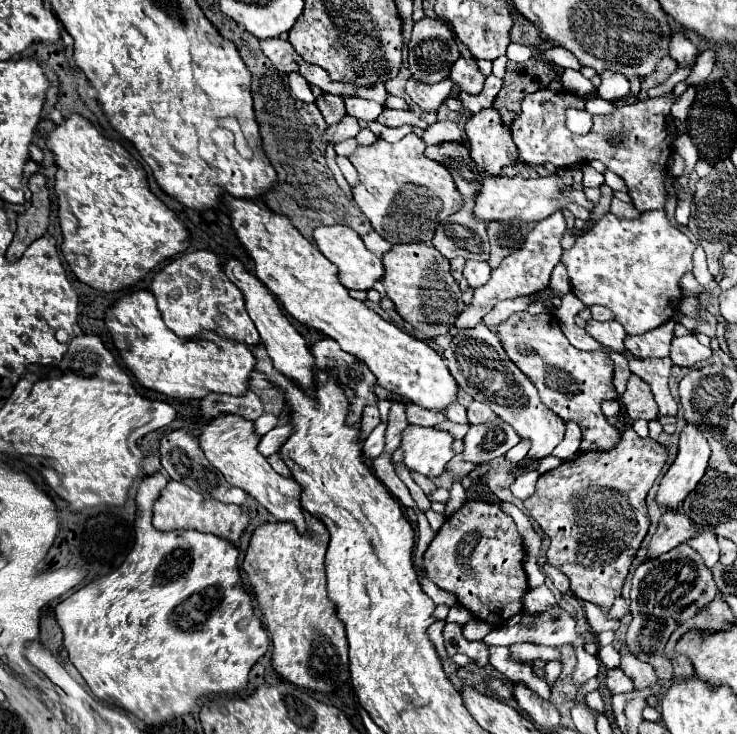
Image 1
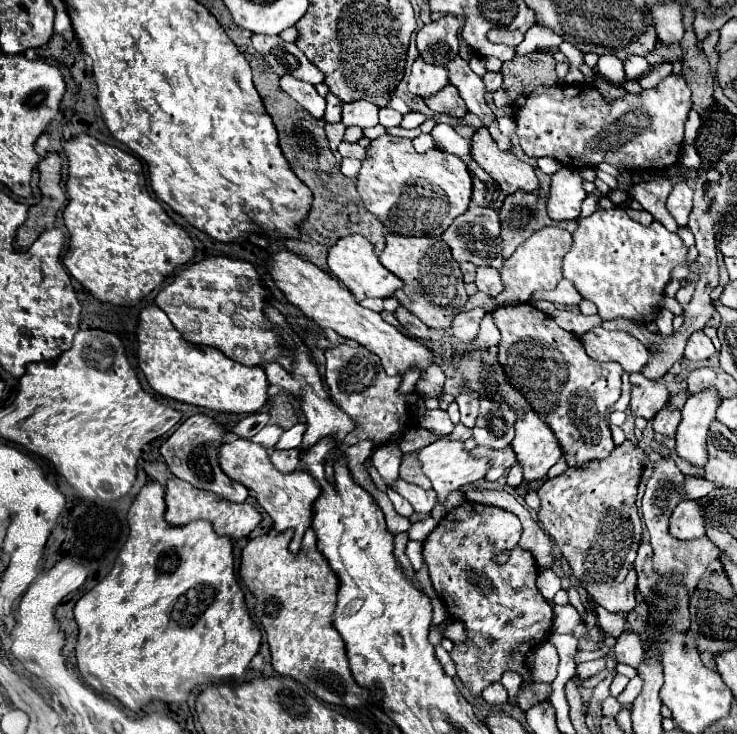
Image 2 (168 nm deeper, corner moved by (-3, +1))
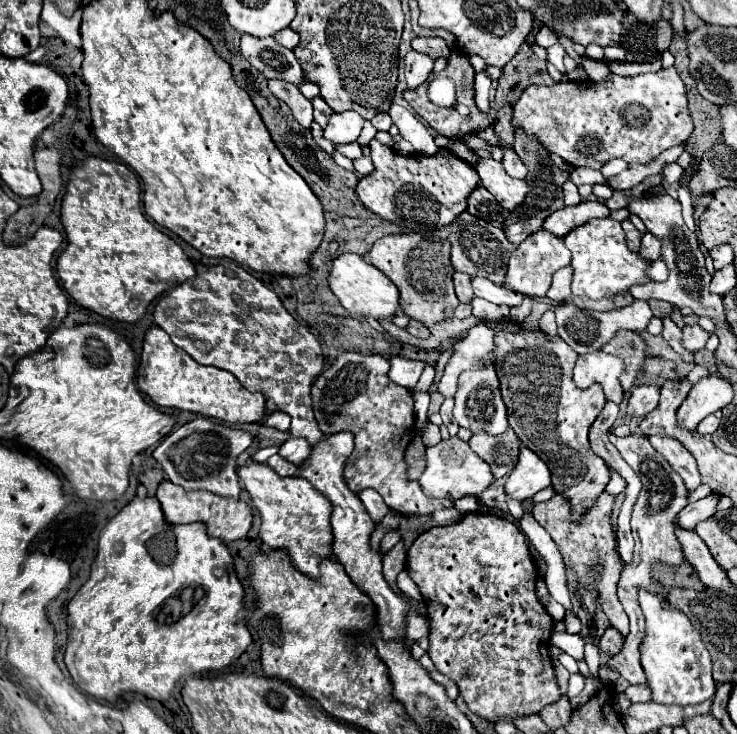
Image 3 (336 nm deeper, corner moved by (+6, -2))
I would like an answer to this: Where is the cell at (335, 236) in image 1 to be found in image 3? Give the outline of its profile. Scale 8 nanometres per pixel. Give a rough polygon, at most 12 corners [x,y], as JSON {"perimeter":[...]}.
{"perimeter":[[339,256],[329,284],[357,318],[387,320],[397,286],[361,256]]}

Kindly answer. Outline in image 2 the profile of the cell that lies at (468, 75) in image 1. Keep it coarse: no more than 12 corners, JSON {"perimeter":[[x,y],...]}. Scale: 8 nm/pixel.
{"perimeter":[[460,57],[448,65],[468,111],[476,113],[500,147],[512,149],[484,101],[482,77]]}

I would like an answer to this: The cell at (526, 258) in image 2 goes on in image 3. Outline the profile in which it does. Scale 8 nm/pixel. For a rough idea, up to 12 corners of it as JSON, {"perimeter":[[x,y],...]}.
{"perimeter":[[545,230],[511,254],[505,286],[545,296],[571,252]]}

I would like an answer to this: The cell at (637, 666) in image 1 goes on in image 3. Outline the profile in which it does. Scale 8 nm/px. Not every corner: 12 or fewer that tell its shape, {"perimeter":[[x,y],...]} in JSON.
{"perimeter":[[609,626],[599,638],[599,648],[615,656],[623,646],[623,636]]}

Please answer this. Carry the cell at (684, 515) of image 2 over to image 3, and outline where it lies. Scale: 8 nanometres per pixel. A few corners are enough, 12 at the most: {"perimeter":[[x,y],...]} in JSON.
{"perimeter":[[719,496],[689,502],[677,516],[681,528],[693,530],[697,522],[717,512]]}

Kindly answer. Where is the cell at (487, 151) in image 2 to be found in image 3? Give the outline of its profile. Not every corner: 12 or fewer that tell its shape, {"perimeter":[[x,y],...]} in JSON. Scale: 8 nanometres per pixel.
{"perimeter":[[491,158],[475,166],[481,186],[505,210],[523,204],[529,188]]}

